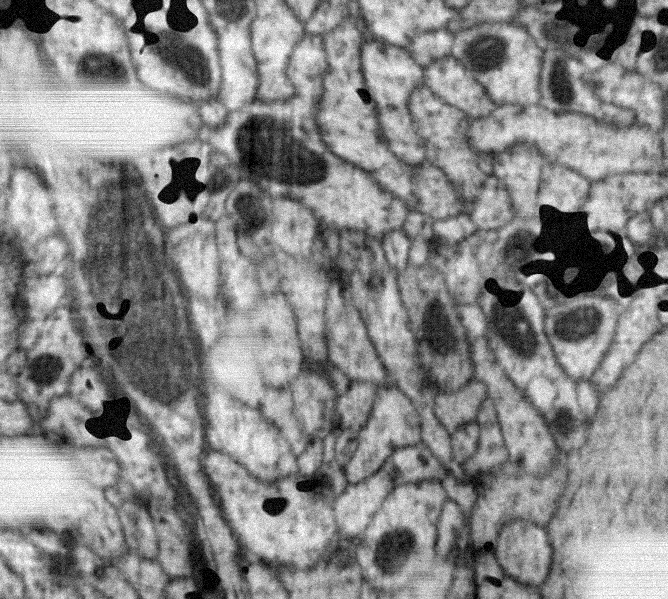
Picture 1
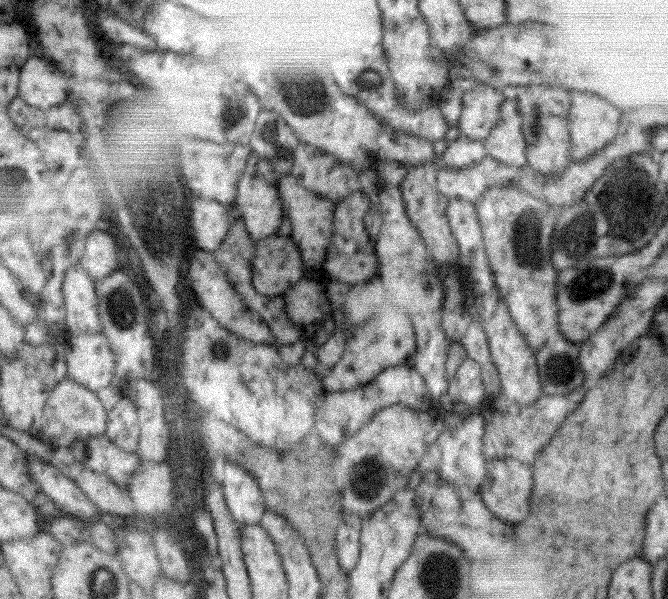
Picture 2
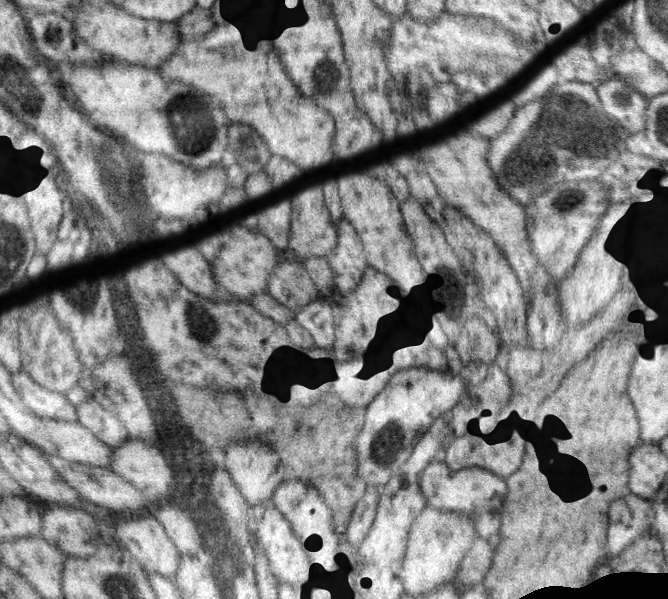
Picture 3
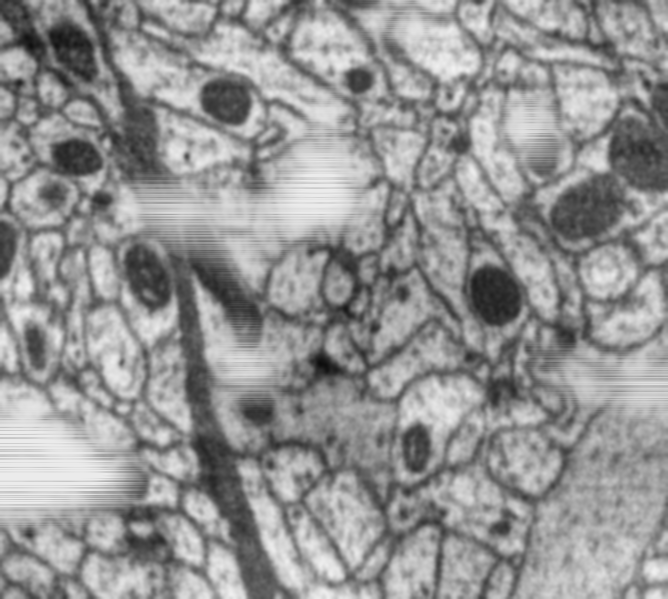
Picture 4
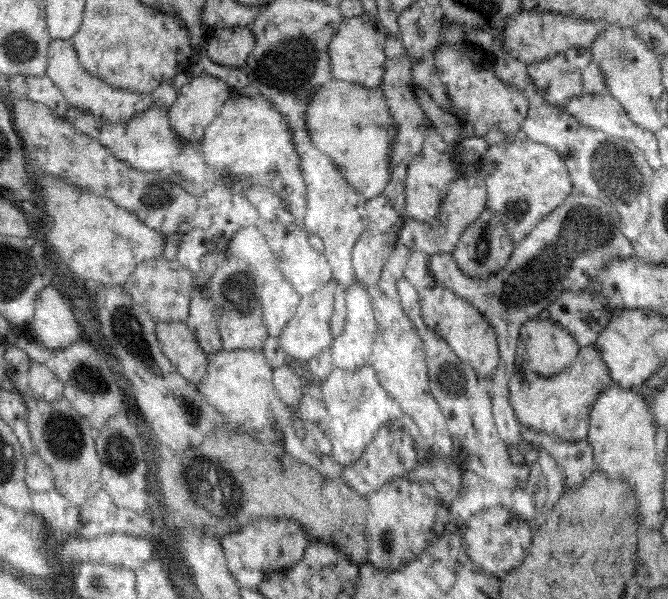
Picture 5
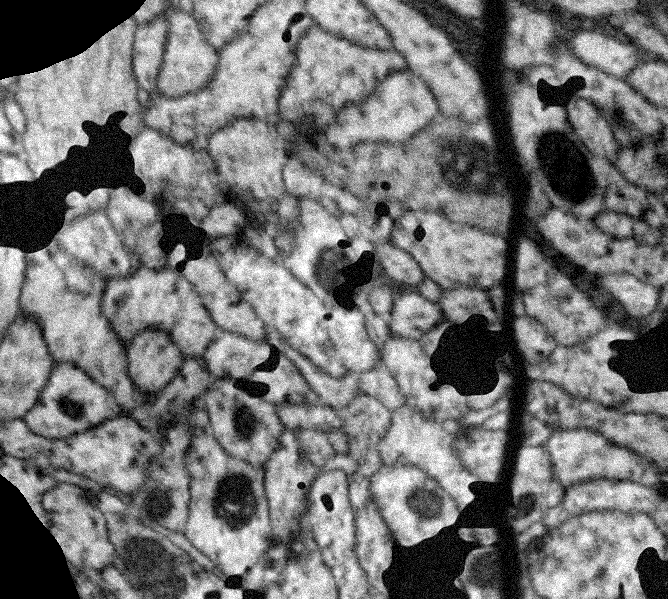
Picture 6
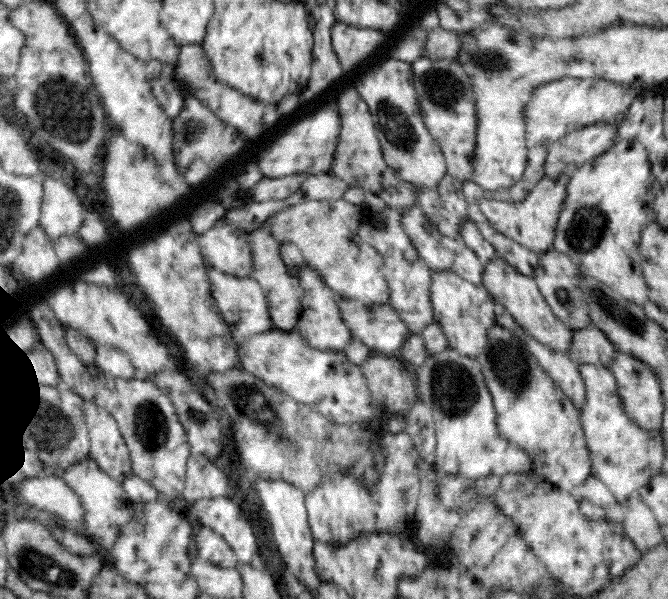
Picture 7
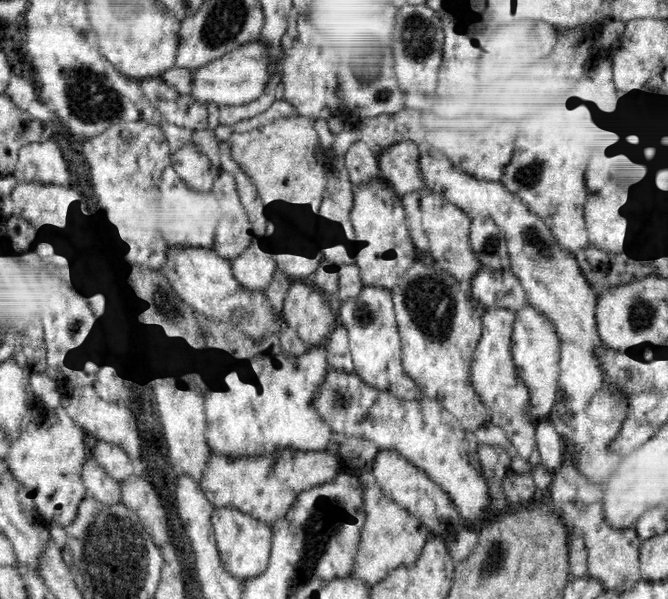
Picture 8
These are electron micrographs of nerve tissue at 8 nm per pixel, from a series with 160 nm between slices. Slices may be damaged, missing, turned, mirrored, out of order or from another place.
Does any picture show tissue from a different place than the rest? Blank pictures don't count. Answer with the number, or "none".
none

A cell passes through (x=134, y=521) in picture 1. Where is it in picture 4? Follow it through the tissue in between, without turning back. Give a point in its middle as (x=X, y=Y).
(x=152, y=428)

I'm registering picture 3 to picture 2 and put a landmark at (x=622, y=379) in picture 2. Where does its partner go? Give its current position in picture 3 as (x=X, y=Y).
(x=620, y=306)

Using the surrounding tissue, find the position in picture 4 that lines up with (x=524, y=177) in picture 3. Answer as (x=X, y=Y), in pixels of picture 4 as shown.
(x=587, y=212)

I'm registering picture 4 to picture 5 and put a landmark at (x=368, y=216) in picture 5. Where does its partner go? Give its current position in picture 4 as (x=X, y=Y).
(x=425, y=132)

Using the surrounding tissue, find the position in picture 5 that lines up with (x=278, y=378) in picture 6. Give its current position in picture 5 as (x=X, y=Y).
(x=433, y=307)

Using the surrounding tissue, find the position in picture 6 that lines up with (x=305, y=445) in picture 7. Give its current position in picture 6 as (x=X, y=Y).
(x=454, y=173)

